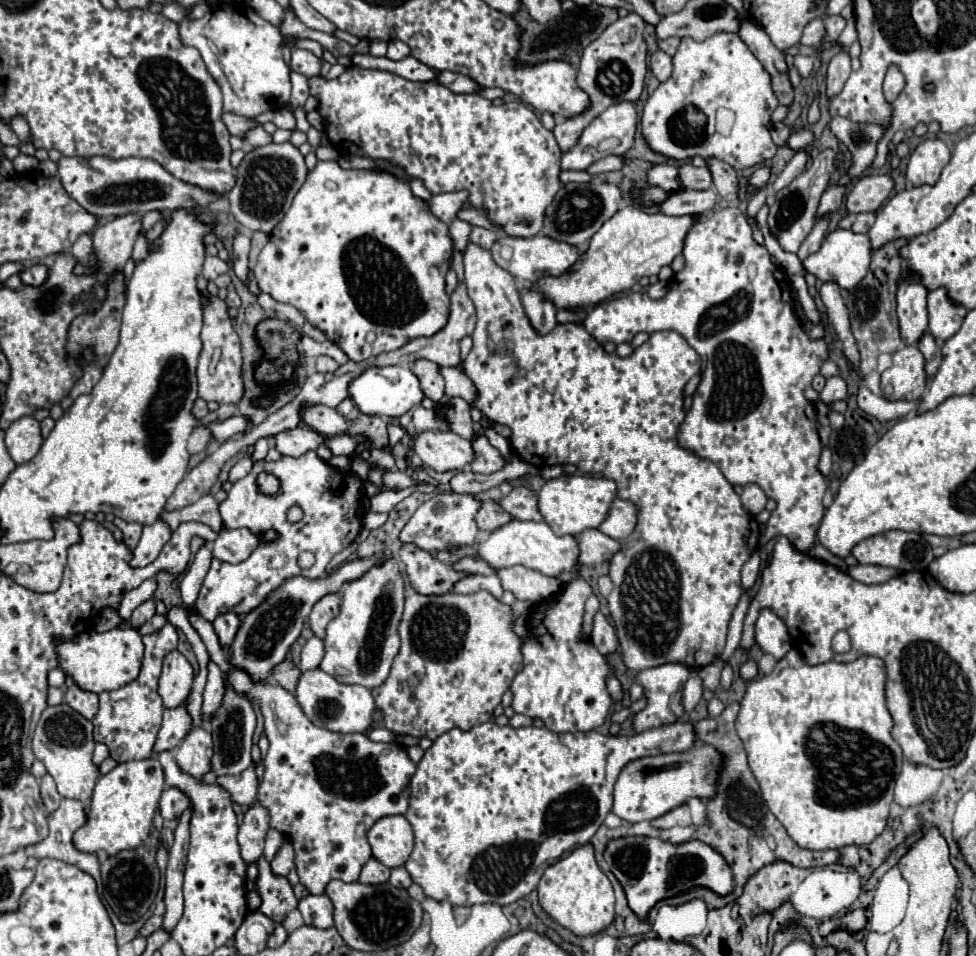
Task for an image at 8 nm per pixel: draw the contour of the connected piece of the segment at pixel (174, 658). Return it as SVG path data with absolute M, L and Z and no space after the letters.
M171 650L163 660L163 672L159 678L159 694L167 708L175 708L191 692L193 668L179 650Z

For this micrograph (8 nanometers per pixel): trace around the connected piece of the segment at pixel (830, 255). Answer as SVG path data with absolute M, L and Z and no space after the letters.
M837 228L825 236L821 248L815 254L811 254L807 260L803 260L803 266L807 272L815 274L821 282L833 282L839 288L851 290L865 278L865 272L869 270L869 262L871 262L869 236Z

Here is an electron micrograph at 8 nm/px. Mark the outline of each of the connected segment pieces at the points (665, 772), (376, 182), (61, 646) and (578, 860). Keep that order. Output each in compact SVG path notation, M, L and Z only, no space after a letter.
M695 744L687 752L673 752L661 756L647 756L629 762L615 782L613 814L621 820L635 824L641 820L655 820L665 812L685 804L687 798L709 798L713 796L713 784L717 784L717 770L721 756L709 744Z
M317 162L315 170L307 176L305 184L293 198L291 208L287 210L285 218L275 226L271 232L269 242L261 250L257 258L257 266L253 268L257 286L261 292L271 294L279 302L287 302L295 306L297 310L303 312L303 316L323 330L331 342L335 342L353 362L363 362L371 356L379 356L383 352L391 352L407 344L411 338L421 338L421 336L433 336L441 328L445 328L449 320L449 294L445 292L445 274L451 264L451 252L453 252L453 242L449 238L449 228L445 222L437 220L429 208L427 202L415 198L411 194L411 188L405 180L389 174L389 172L377 172L377 170L343 170L337 162Z
M123 626L101 634L95 630L87 630L71 640L57 640L55 652L59 658L59 668L67 676L71 676L81 690L101 694L101 692L117 690L129 684L129 680L137 678L141 656L143 656L143 644L135 628Z
M591 844L575 848L569 856L551 864L539 886L539 904L543 910L557 920L563 928L571 930L577 936L589 936L605 930L615 920L615 894L609 878L597 866L595 852Z

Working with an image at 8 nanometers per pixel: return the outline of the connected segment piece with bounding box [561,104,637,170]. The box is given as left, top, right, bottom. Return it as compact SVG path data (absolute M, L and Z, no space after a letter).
M613 104L603 114L599 114L581 134L579 142L563 152L561 168L563 170L587 170L593 162L611 156L611 154L625 154L633 146L633 136L637 128L637 112L633 104Z

